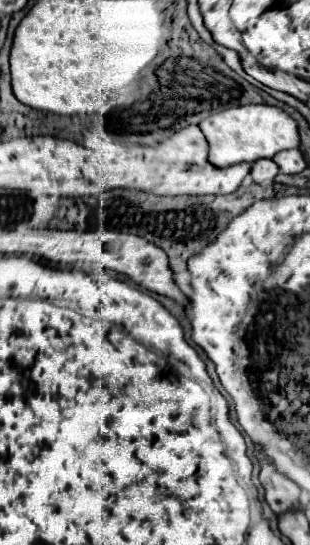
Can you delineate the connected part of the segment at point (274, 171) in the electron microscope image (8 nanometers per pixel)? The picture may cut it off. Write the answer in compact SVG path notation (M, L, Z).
M261 160L251 166L251 178L255 184L273 184L273 178L279 174L279 168L273 160Z

